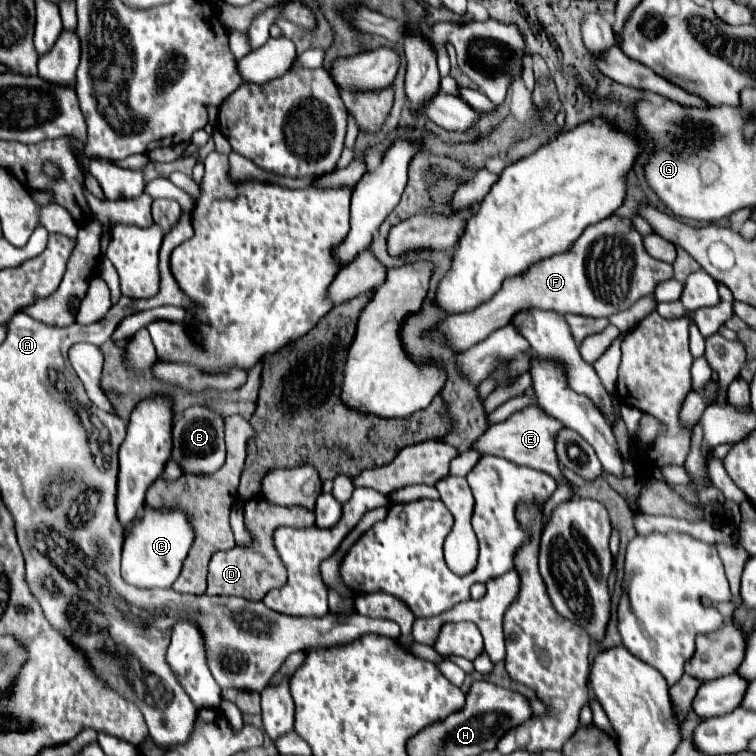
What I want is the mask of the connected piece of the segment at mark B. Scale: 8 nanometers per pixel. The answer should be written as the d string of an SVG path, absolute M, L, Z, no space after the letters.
M190 407L172 427L172 459L188 475L212 475L224 465L224 419L212 413L208 407Z

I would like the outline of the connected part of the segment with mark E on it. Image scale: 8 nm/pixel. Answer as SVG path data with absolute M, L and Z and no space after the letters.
M528 405L526 409L510 415L506 421L490 425L486 429L486 433L478 441L474 441L472 449L482 455L504 457L516 465L526 465L526 467L544 471L552 476L557 483L560 483L564 481L564 477L558 465L556 451L554 451L554 439L556 439L556 433L560 427L562 427L562 423L548 417L538 405Z

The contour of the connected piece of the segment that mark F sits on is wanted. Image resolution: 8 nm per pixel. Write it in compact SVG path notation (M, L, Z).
M612 215L600 223L590 225L566 253L552 255L532 265L528 273L504 281L502 289L490 301L478 305L472 311L448 315L434 329L426 331L424 337L444 343L454 353L460 353L488 337L492 331L508 325L510 317L514 317L520 309L542 307L586 317L610 317L612 313L630 309L640 297L652 295L654 287L666 279L672 279L672 265L646 253L642 235L632 227L630 219Z

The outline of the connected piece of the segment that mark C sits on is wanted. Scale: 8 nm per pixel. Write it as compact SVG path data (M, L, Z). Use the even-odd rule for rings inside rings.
M144 509L140 519L132 523L130 535L124 539L122 549L122 579L128 585L140 589L156 589L156 587L170 587L176 577L180 575L182 561L188 555L192 545L194 531L184 517L184 513L174 511L148 511Z

